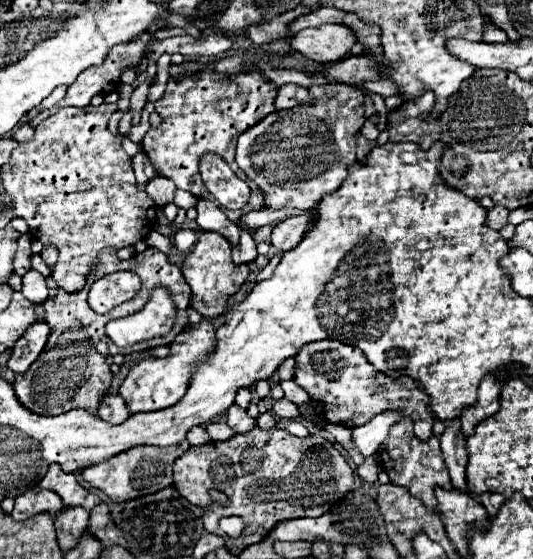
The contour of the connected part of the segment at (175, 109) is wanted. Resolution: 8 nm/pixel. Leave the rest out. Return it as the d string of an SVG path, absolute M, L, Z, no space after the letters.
M201 71L199 75L181 81L169 81L163 97L155 101L155 111L161 115L161 125L151 127L145 133L141 149L167 179L175 181L179 189L209 199L197 169L201 153L217 153L241 179L247 181L245 173L235 165L235 143L241 131L253 127L265 115L275 111L275 93L277 87L259 75L233 75L231 81L221 79L221 75L213 71Z

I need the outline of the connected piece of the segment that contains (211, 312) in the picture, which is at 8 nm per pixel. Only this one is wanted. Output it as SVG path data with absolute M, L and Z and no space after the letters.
M201 231L199 241L193 245L191 253L183 261L181 271L183 271L183 277L193 291L191 307L197 313L205 315L207 319L213 319L213 317L217 317L225 311L227 297L237 293L239 287L245 283L245 279L249 275L247 265L235 265L233 263L231 243L223 235L217 235L217 233L211 233L211 231Z

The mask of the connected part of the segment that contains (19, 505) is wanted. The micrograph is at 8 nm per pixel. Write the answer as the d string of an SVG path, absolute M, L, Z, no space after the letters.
M29 489L29 491L25 491L25 495L19 495L15 499L15 509L13 509L11 517L13 519L29 519L41 511L55 515L61 509L63 509L63 501L55 491Z

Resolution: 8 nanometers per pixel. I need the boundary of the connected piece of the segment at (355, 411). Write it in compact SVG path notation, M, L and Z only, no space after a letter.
M323 339L301 347L301 351L295 355L295 361L295 383L309 393L315 409L321 413L323 419L329 419L333 423L363 425L373 415L385 409L401 409L403 413L407 411L407 417L411 417L417 425L419 439L427 439L431 435L433 417L429 410L429 396L419 391L415 381L405 375L399 379L391 379L385 373L377 371L365 359L359 347L349 347L341 341Z

